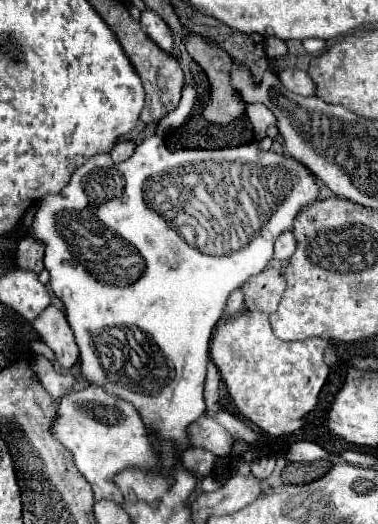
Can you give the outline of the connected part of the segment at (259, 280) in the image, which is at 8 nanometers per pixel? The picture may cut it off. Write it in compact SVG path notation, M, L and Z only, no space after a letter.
M269 267L243 285L247 309L273 313L281 301L287 283L277 267Z

